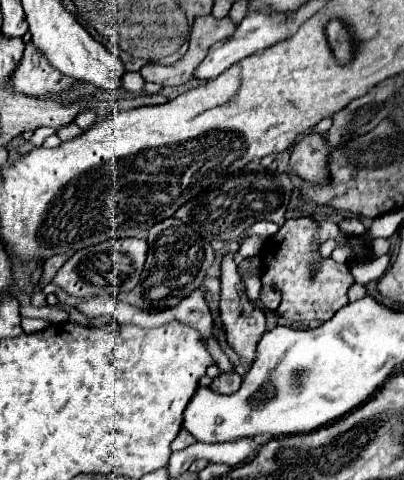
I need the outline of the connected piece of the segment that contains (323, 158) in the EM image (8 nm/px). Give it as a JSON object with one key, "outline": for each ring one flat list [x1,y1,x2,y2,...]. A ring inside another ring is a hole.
{"outline":[[306,134,300,142,296,142,290,158,290,168,298,172,300,178,310,182,326,182,328,180,328,146,324,136]]}

